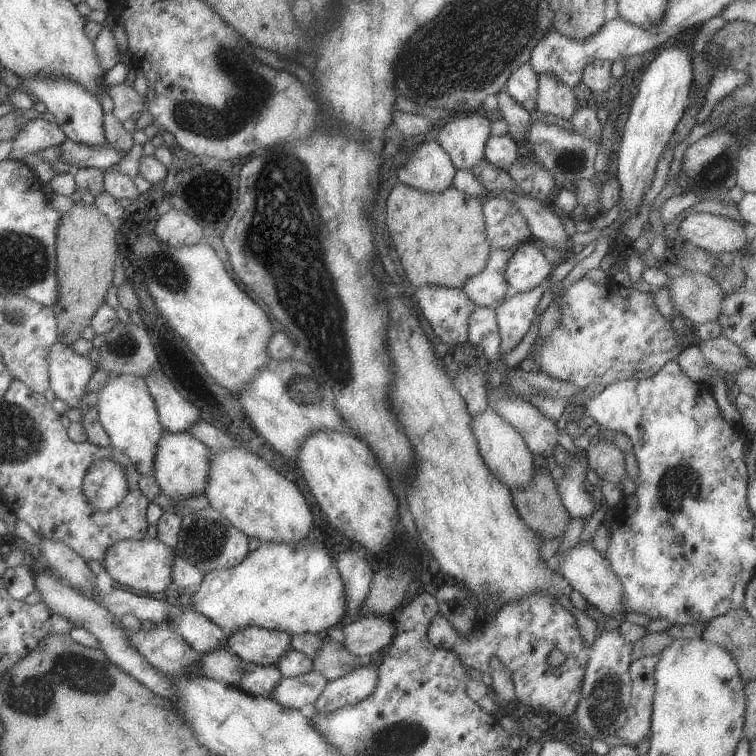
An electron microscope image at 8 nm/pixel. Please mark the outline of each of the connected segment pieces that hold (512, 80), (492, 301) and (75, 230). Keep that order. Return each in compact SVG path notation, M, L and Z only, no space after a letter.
M527 63L511 72L504 85L504 92L529 114L536 114L538 76Z
M517 246L501 249L491 247L485 267L466 279L461 290L474 306L494 310L503 298L515 293L507 285L504 271L516 248Z
M87 198L73 203L71 209L60 216L55 240L58 300L51 308L58 323L57 339L65 345L70 346L79 338L96 308L105 303L106 290L112 284L117 250L116 224L94 208Z

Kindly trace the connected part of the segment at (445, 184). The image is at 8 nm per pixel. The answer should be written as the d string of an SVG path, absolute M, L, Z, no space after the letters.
M423 142L399 168L397 176L413 189L439 193L452 185L455 173L446 151L436 142Z

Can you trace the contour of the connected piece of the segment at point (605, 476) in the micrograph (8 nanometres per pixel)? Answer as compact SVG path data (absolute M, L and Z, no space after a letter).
M603 433L595 446L586 449L586 458L588 468L593 469L600 480L620 485L619 481L626 476L624 454Z

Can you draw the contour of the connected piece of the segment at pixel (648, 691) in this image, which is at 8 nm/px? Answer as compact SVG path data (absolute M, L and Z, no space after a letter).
M658 655L632 660L628 667L631 682L630 702L625 724L616 733L624 744L635 747L637 742L649 736L652 697L654 694L654 667Z

